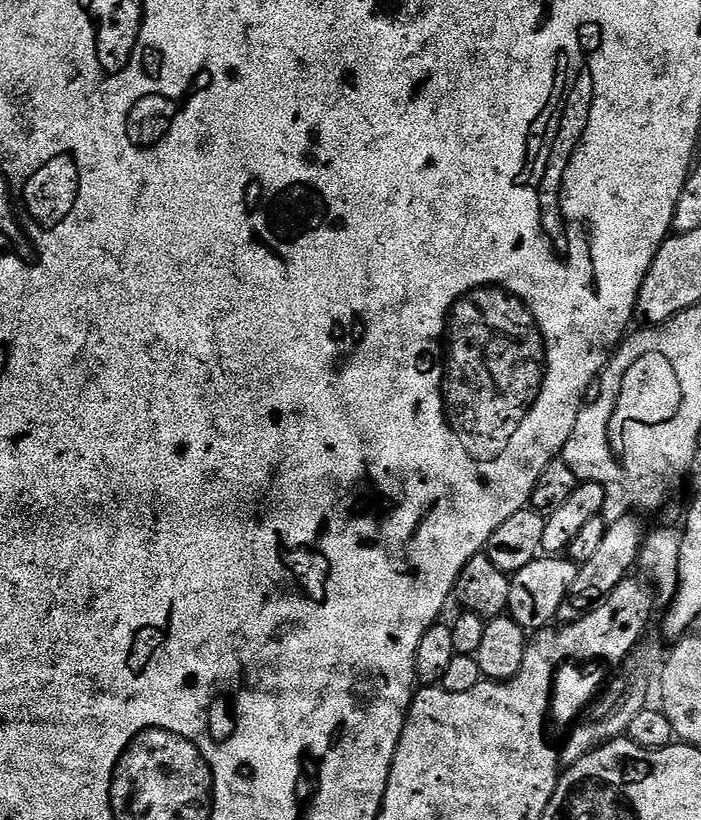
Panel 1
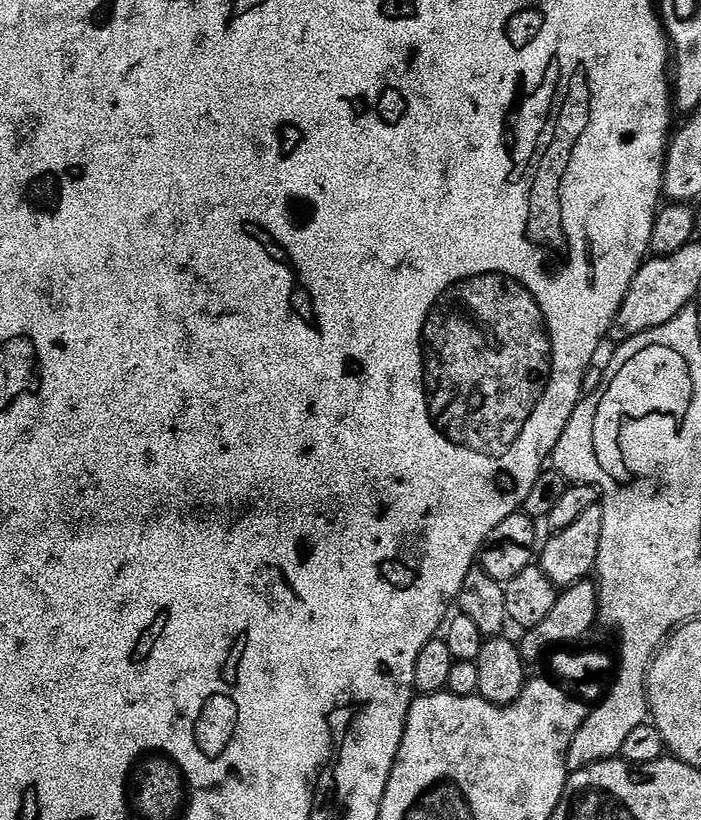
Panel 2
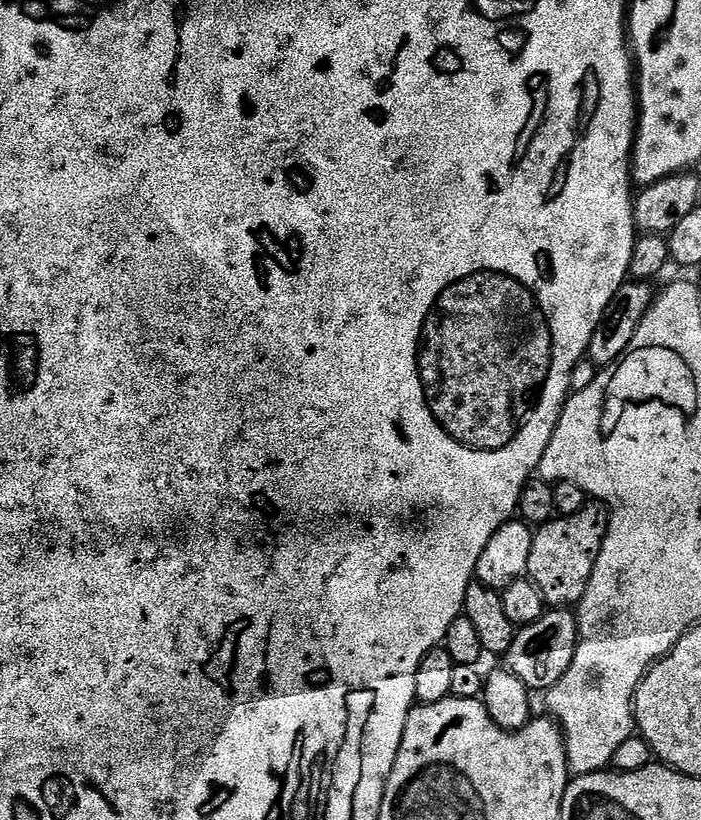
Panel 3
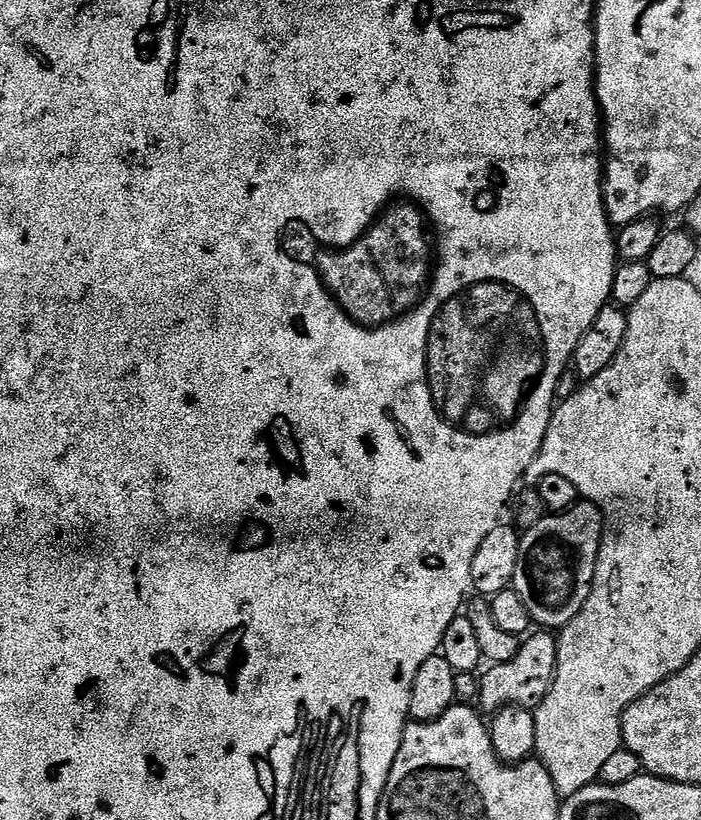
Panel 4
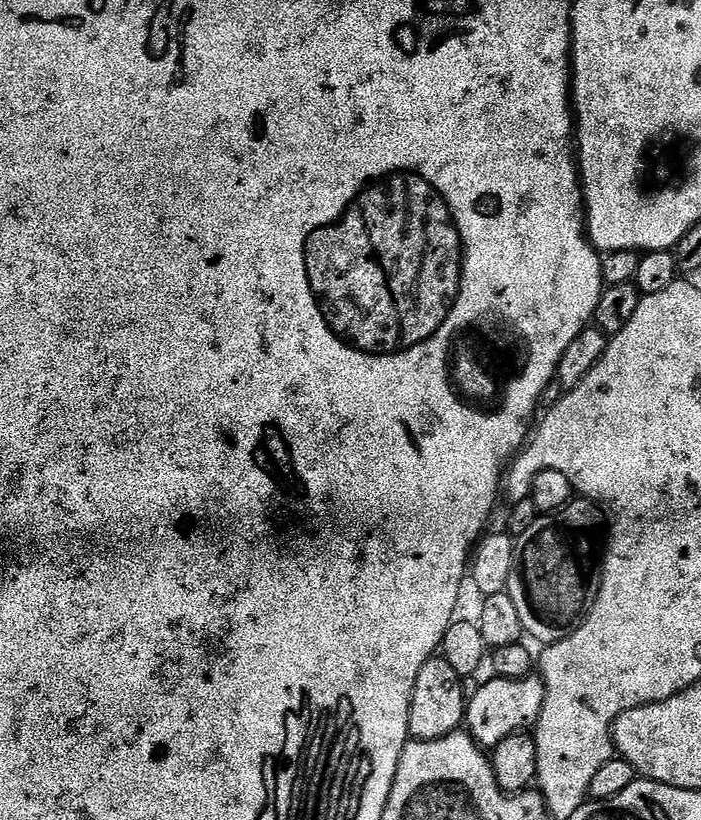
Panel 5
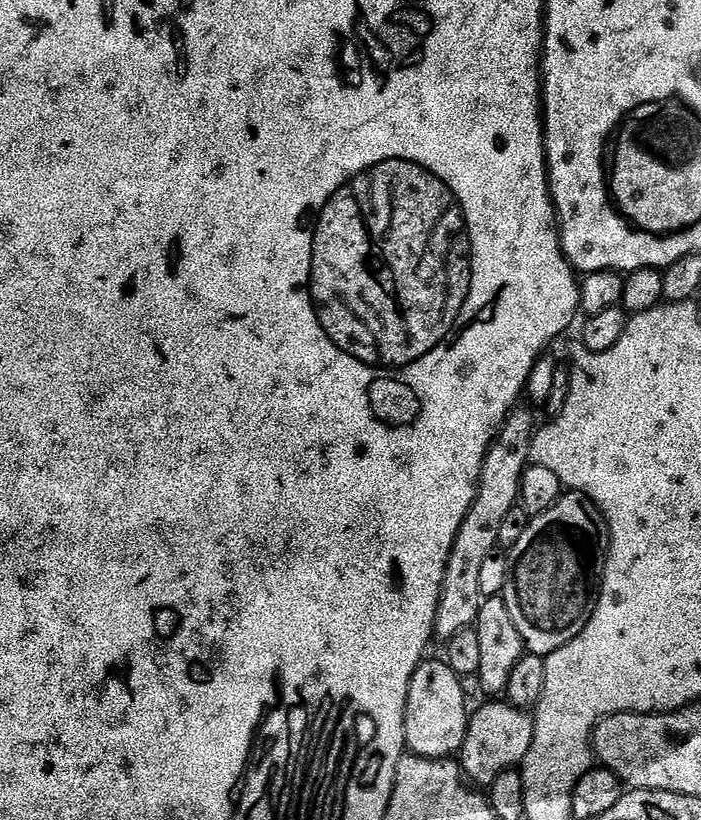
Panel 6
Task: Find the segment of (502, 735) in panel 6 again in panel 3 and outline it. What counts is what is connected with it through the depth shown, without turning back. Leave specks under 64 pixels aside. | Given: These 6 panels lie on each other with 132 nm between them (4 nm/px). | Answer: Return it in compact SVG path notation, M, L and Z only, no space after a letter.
M548 610L538 622L517 631L510 650L505 652L502 660L506 662L507 671L513 672L533 693L547 693L570 670L576 653L578 626L576 613L572 610Z

